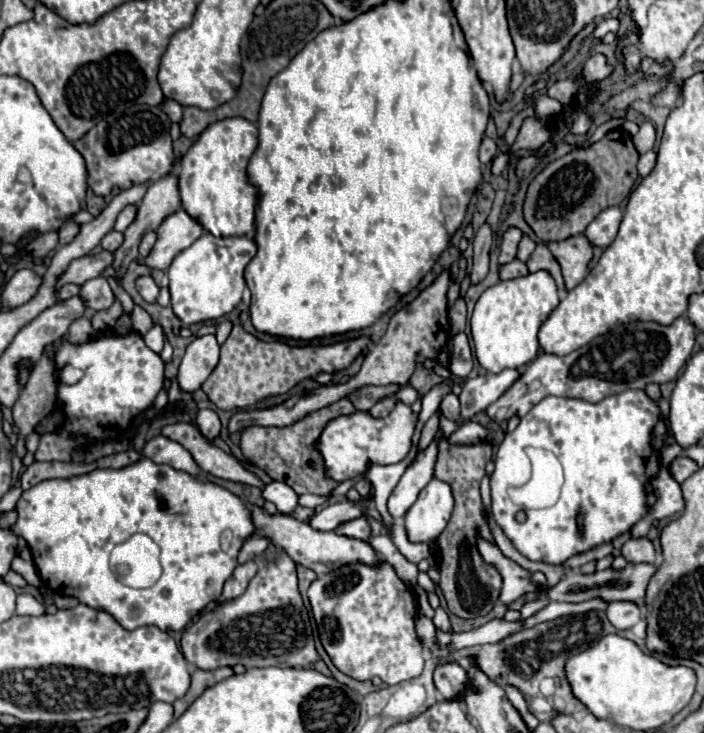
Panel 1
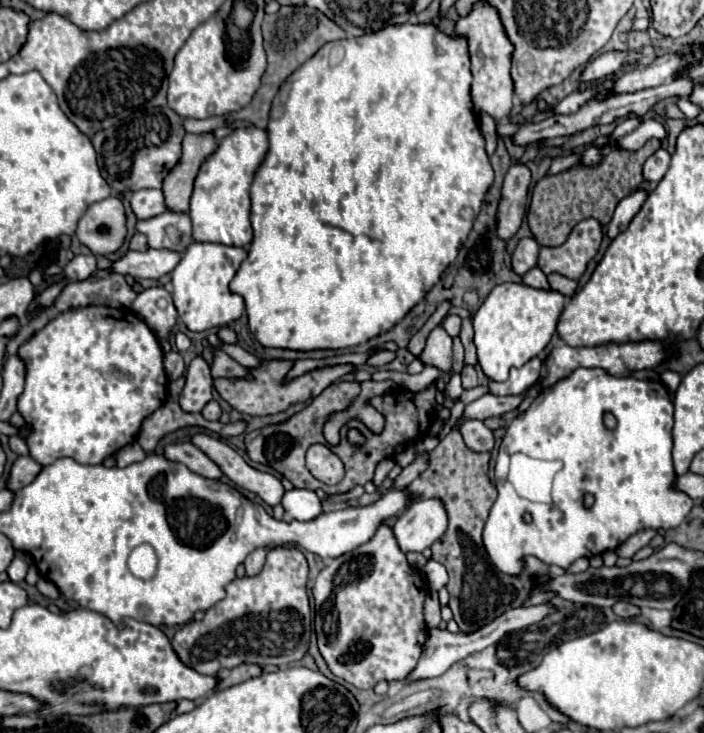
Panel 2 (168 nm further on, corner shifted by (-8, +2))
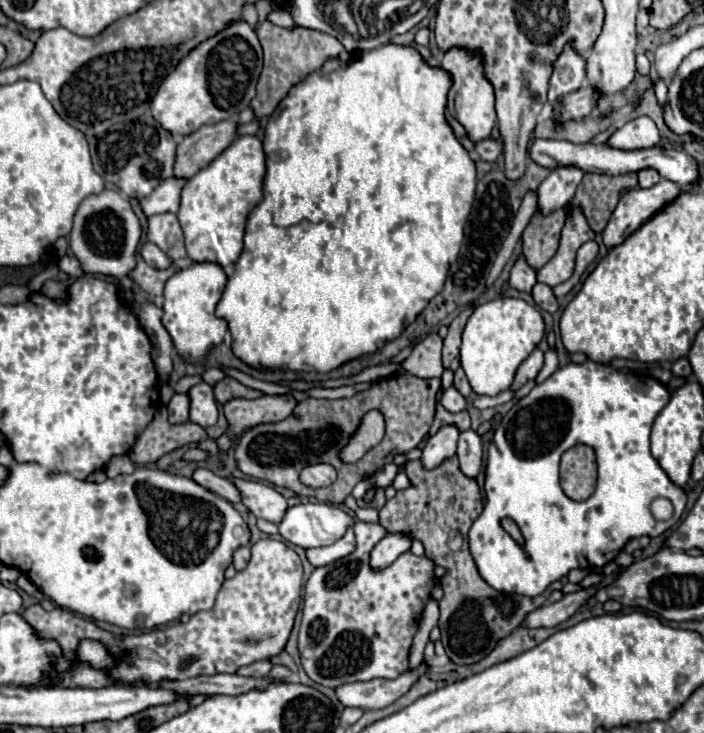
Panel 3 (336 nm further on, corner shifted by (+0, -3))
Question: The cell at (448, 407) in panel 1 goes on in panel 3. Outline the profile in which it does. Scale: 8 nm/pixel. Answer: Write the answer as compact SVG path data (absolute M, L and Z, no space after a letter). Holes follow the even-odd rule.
M474 429L460 433L456 455L460 459L460 469L464 471L464 475L476 477L482 467L482 441Z

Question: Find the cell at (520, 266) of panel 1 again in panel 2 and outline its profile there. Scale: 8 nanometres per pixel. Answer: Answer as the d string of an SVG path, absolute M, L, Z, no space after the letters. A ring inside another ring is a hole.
M532 268L530 272L526 272L522 276L524 284L526 286L532 286L532 288L538 288L538 290L550 290L550 284L546 280L546 274L540 270L540 268Z

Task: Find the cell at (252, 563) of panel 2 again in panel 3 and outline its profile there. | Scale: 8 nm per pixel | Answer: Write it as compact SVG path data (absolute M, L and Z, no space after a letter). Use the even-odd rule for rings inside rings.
M240 547L236 551L236 555L234 555L234 567L236 567L236 571L242 571L248 565L248 561L250 561L250 547Z

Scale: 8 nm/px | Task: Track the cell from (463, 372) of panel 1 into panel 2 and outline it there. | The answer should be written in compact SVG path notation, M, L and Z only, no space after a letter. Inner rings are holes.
M464 366L464 370L460 372L460 376L462 376L462 388L464 390L478 386L478 382L476 382L476 370L472 366Z

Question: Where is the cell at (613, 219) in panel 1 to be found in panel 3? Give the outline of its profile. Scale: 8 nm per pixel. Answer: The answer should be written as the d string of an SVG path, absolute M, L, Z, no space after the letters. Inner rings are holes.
M660 181L650 189L630 189L620 197L618 207L614 209L606 229L604 229L604 245L616 247L620 245L632 231L636 231L648 217L652 217L660 207L668 205L680 187L672 181Z

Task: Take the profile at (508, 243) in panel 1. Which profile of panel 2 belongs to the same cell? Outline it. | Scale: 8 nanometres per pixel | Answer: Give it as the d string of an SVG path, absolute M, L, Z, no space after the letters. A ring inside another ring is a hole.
M522 238L512 254L512 268L518 276L526 274L528 270L536 268L538 266L538 252L540 252L540 246L536 244L534 238Z

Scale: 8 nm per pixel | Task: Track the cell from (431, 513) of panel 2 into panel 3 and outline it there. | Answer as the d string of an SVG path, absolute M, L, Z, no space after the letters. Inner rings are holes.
M388 533L372 551L372 567L388 567L396 557L410 551L414 537L408 533Z

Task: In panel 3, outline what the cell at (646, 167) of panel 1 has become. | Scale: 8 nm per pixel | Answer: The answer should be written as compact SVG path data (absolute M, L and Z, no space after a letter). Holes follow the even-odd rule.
M640 169L638 171L638 179L640 179L640 187L652 187L658 183L658 171L656 169Z

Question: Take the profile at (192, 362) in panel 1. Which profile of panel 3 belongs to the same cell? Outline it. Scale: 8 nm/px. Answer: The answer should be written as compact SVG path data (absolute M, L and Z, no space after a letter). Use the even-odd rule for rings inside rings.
M176 393L168 403L170 423L186 423L188 421L188 409L190 409L190 397L186 393Z

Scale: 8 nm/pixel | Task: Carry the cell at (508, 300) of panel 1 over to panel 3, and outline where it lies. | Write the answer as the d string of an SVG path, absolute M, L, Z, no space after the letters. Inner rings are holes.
M502 297L478 305L462 333L460 363L476 395L498 395L512 383L516 367L536 349L544 337L544 319L538 307L516 297Z

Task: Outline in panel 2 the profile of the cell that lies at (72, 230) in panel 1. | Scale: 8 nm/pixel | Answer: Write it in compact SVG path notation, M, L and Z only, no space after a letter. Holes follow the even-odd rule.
M108 196L88 206L78 222L76 236L96 256L120 250L126 240L126 210L122 200Z

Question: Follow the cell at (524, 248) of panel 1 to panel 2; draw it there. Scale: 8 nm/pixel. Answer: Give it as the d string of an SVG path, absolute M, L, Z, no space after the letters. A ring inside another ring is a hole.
M594 218L578 222L562 246L540 248L540 270L544 274L558 272L566 278L580 280L586 270L586 264L598 252L602 236L602 226Z

